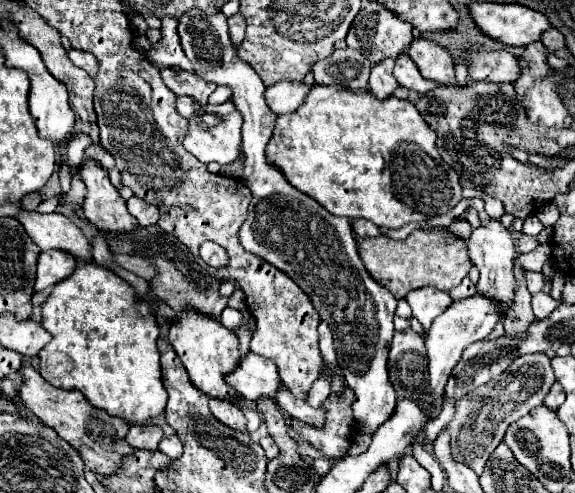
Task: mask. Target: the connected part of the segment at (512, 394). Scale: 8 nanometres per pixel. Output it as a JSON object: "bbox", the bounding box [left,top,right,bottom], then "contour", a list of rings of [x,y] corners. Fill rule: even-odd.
{"bbox":[446,354,556,474],"contour":[[[526,354],[520,356],[514,366],[510,366],[498,378],[490,380],[476,392],[470,392],[468,396],[456,400],[456,414],[446,426],[450,434],[452,458],[470,466],[476,474],[482,474],[490,454],[502,442],[508,426],[526,416],[532,408],[540,406],[554,380],[556,378],[550,366],[550,358],[546,354]]]}

